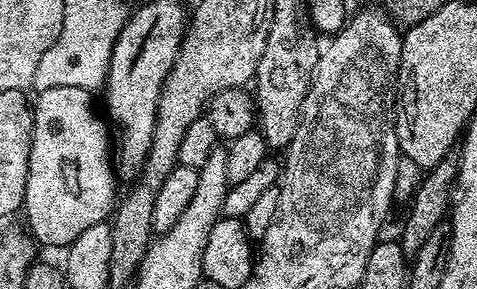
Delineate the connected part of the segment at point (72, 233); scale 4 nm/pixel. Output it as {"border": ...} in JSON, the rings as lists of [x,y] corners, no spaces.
{"border":[[[70,87],[47,89],[46,92],[42,92],[35,96],[34,106],[32,107],[33,131],[32,144],[30,145],[29,153],[29,173],[26,177],[22,216],[24,215],[25,221],[28,222],[28,227],[32,230],[32,232],[30,232],[31,238],[35,240],[37,244],[41,245],[41,243],[45,243],[48,247],[60,247],[60,249],[67,248],[68,244],[72,243],[77,237],[79,237],[85,229],[90,229],[90,225],[103,223],[113,214],[114,204],[118,199],[118,191],[116,195],[116,183],[118,184],[118,179],[114,174],[113,160],[110,158],[110,127],[102,118],[98,107],[98,112],[96,112],[96,107],[92,104],[92,99],[94,99],[93,92],[82,88]]]}

